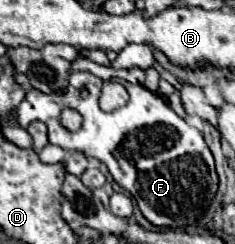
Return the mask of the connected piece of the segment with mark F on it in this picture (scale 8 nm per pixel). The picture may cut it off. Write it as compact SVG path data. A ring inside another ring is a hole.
M72 72L66 88L54 94L28 90L26 98L16 108L18 124L28 128L30 122L42 120L48 126L50 144L58 144L64 150L74 150L106 164L114 182L134 196L142 214L154 226L196 226L218 188L218 176L210 148L206 146L202 134L188 126L184 118L180 118L164 102L164 98L156 96L142 84L130 84L120 78L114 78L114 82L120 82L130 94L128 104L114 112L102 112L98 106L98 96L102 90L100 78L90 72ZM82 86L88 86L90 90L86 98L80 96ZM64 108L74 108L82 114L82 128L78 132L68 132L60 124L58 114Z

